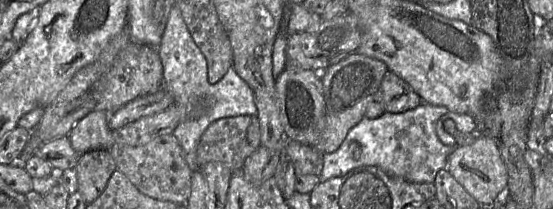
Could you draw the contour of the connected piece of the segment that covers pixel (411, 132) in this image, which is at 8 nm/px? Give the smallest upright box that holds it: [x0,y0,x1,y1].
[320,103,454,183]

